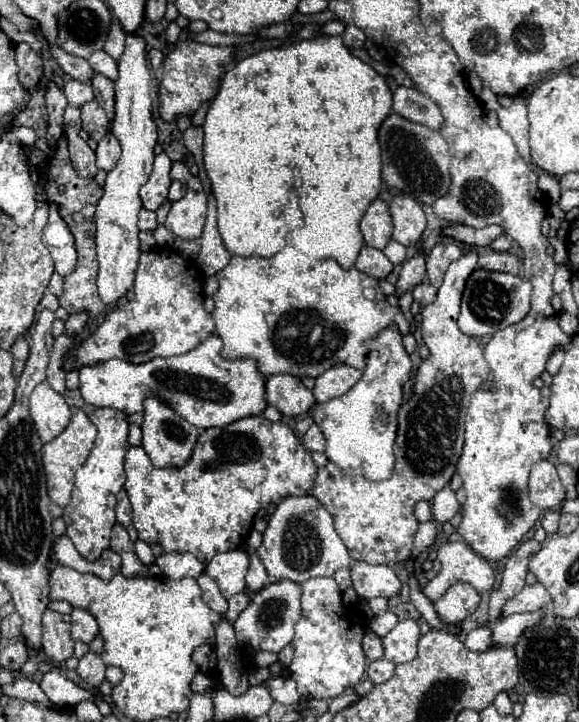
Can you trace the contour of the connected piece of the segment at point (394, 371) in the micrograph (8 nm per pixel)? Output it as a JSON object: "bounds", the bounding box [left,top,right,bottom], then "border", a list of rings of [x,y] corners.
{"bounds":[312,323,412,481],"border":[[[396,323],[382,329],[374,339],[368,339],[364,345],[368,347],[366,367],[364,367],[358,383],[348,393],[334,397],[326,403],[318,403],[312,409],[312,417],[314,417],[314,423],[320,427],[320,431],[326,437],[324,453],[334,465],[338,465],[346,475],[360,475],[370,481],[382,481],[382,479],[390,479],[390,475],[394,471],[394,439],[396,439],[396,431],[398,431],[398,411],[400,411],[400,405],[404,399],[402,387],[410,379],[410,373],[412,373],[412,361],[410,361],[408,351],[404,349],[402,333]]]}

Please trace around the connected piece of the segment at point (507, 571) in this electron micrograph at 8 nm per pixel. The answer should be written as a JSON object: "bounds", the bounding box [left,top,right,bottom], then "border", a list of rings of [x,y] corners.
{"bounds":[490,539,540,623],"border":[[[528,539],[524,541],[508,559],[506,567],[504,567],[504,577],[502,577],[502,583],[500,583],[500,589],[498,591],[492,591],[490,593],[490,623],[496,623],[500,621],[500,611],[506,603],[506,599],[512,599],[516,595],[516,591],[522,591],[524,587],[524,579],[526,579],[526,573],[528,573],[528,561],[530,561],[530,555],[534,551],[538,551],[540,543],[534,541],[534,539]]]}

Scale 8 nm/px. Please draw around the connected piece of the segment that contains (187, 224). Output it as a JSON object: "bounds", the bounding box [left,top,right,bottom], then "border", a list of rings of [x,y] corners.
{"bounds":[164,173,206,239],"border":[[[192,173],[180,181],[186,181],[186,195],[180,201],[172,203],[164,227],[170,229],[176,237],[198,239],[202,235],[206,219],[206,193],[200,179]]]}

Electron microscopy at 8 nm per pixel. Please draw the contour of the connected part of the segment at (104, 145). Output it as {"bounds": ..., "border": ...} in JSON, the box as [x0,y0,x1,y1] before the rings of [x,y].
{"bounds":[96,133,120,171],"border":[[[106,133],[106,137],[102,141],[98,141],[98,147],[96,147],[98,169],[112,171],[116,167],[116,163],[118,163],[118,155],[120,155],[118,139],[114,139],[112,133]]]}

